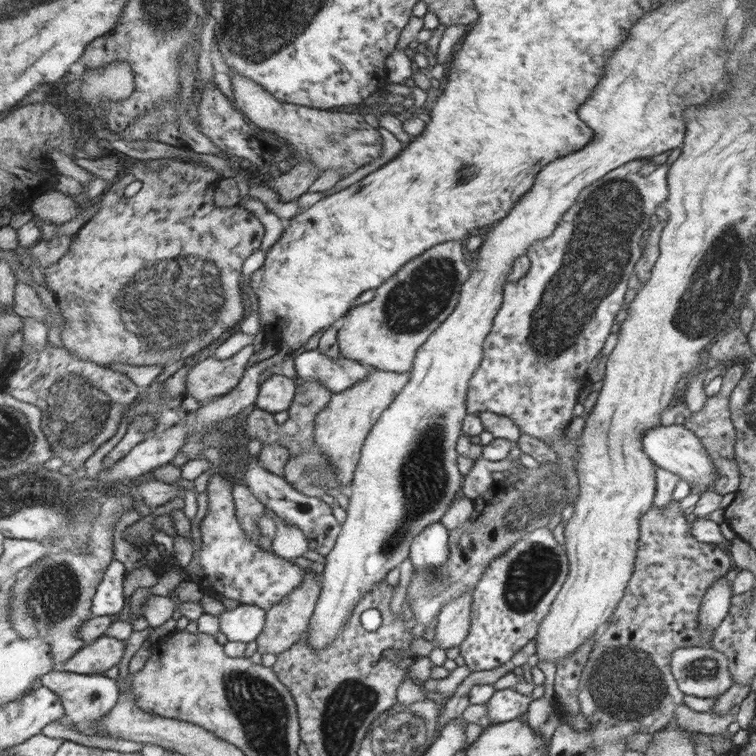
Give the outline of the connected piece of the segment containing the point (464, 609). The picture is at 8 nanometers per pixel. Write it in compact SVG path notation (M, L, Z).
M471 594L457 597L441 609L433 639L436 648L456 648L467 638L471 631L471 616L474 614L474 598Z

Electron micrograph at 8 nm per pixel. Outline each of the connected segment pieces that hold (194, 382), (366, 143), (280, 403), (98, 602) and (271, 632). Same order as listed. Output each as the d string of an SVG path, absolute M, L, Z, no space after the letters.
M248 345L227 359L209 357L188 368L187 395L208 401L226 395L238 386L246 374L246 364L255 354L254 346Z
M232 71L228 73L234 91L233 106L249 123L276 133L290 143L291 158L296 162L310 159L319 168L318 176L325 170L334 169L346 177L361 166L378 159L382 152L382 137L376 128L365 122L358 113L330 112L328 109L303 107L279 101L268 89L252 79Z
M270 374L260 386L255 406L273 414L288 411L297 390L298 385L295 383L295 378Z
M114 559L105 573L105 578L93 602L94 616L110 616L124 610L124 606L128 604L128 602L123 602L124 592L127 590L126 576L128 573L126 564Z
M308 571L307 578L304 578L303 584L296 587L295 591L285 598L281 603L270 608L263 614L262 632L255 638L257 649L261 654L274 653L279 655L288 648L294 646L300 638L303 638L311 624L311 616L314 614L315 605L322 594L322 584L316 572Z

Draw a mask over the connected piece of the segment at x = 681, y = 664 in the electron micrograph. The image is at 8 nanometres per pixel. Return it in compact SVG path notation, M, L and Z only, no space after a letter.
M711 647L678 648L670 665L678 688L688 696L716 698L734 684L726 655Z

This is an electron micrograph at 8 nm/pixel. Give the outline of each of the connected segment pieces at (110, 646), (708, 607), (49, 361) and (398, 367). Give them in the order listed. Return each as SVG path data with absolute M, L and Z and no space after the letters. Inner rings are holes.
M103 636L94 644L76 653L62 666L62 670L82 674L105 673L118 666L126 654L128 642L111 636Z
M726 577L716 579L703 600L702 614L699 615L700 629L716 629L726 618L733 596L732 585Z
M48 342L48 347L42 351L32 349L30 343L22 346L22 353L15 359L13 366L5 373L9 376L8 384L4 389L22 402L29 402L41 408L44 415L42 429L49 438L52 450L56 453L56 462L67 468L80 471L85 466L86 460L94 456L94 452L100 450L102 444L108 440L120 428L124 410L136 400L142 388L128 376L104 364L93 363L92 360L76 358L68 347L56 346Z
M449 240L430 247L418 259L412 260L398 274L376 288L370 302L352 308L352 312L344 317L344 325L338 330L339 356L384 371L397 373L410 371L414 367L419 348L458 306L463 284L471 276L471 270L465 262L465 241Z

